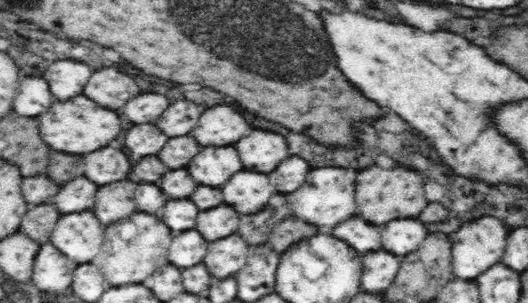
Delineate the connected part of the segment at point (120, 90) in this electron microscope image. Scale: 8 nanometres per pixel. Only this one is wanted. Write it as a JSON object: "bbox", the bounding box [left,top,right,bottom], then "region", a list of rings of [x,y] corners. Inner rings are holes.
{"bbox":[84,69,140,109],"region":[[[100,69],[96,71],[88,85],[84,87],[84,95],[96,101],[102,107],[118,109],[126,105],[134,95],[138,95],[140,89],[128,75],[116,71],[116,69]]]}

